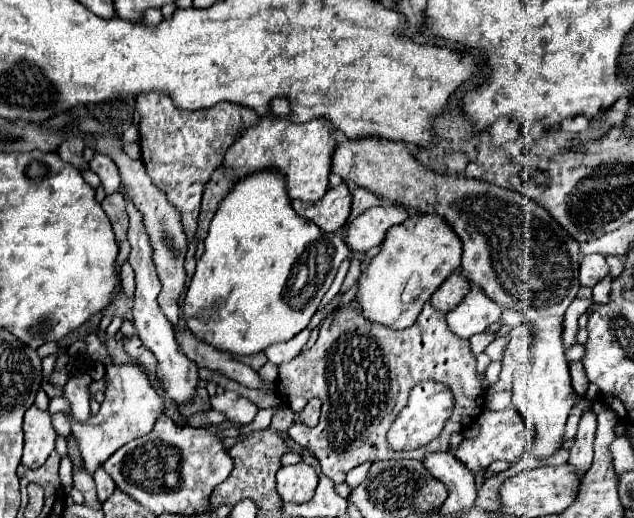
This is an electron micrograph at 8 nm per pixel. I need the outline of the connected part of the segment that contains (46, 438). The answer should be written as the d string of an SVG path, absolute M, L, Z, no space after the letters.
M32 405L24 415L24 455L22 465L36 469L44 465L48 455L54 451L58 433L52 427L52 417L48 411Z

